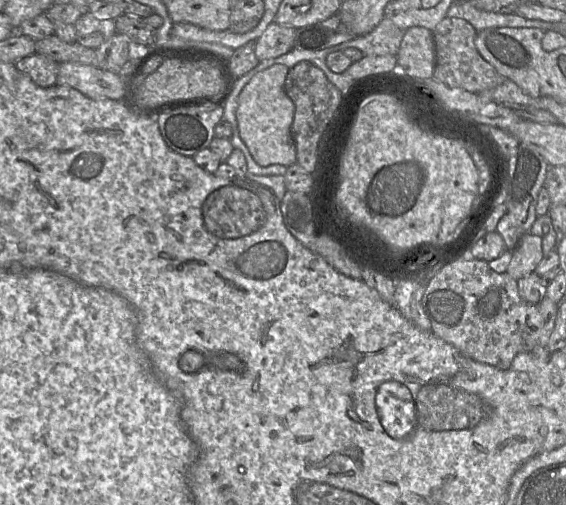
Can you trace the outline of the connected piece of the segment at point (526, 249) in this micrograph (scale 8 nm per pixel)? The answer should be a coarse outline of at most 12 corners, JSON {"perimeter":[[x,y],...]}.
{"perimeter":[[524,234],[512,251],[507,273],[519,280],[542,258],[542,239]]}

